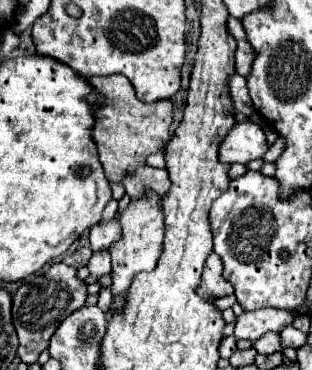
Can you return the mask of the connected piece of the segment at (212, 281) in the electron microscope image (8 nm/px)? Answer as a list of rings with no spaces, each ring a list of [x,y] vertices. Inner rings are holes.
[[[211,253],[205,263],[203,281],[201,281],[201,287],[197,289],[197,293],[205,295],[205,297],[233,295],[233,285],[223,277],[223,263],[221,263],[221,257],[217,257],[215,253]]]

